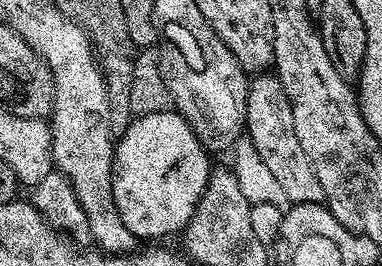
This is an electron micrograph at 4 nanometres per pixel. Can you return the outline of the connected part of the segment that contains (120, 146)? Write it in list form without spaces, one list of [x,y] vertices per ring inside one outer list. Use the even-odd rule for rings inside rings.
[[[174,110],[135,116],[120,136],[123,137],[115,140],[111,177],[113,202],[121,222],[125,222],[125,230],[143,242],[182,233],[193,218],[213,171],[207,149],[185,117]]]

